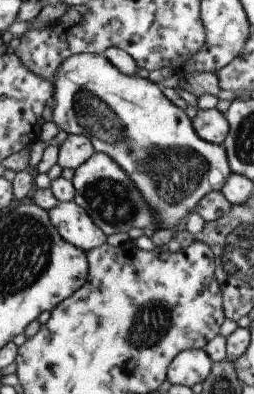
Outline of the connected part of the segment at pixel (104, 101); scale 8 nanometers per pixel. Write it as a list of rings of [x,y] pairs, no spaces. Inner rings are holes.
[[[77,53],[75,55],[69,55],[63,63],[59,63],[55,75],[53,75],[53,106],[51,107],[52,121],[57,129],[65,131],[67,134],[83,135],[85,139],[89,140],[89,143],[93,146],[95,152],[103,152],[105,155],[109,155],[119,167],[127,174],[127,177],[135,183],[137,191],[143,195],[143,201],[151,207],[153,215],[155,215],[155,223],[159,229],[177,229],[179,225],[182,225],[187,216],[195,209],[197,202],[210,191],[221,191],[223,185],[228,178],[228,159],[226,157],[225,150],[221,145],[209,143],[203,141],[193,129],[191,120],[187,118],[183,110],[176,107],[169,100],[163,96],[163,93],[159,90],[159,87],[147,80],[147,78],[141,78],[137,76],[129,76],[119,73],[105,57],[101,54],[88,54]]]

